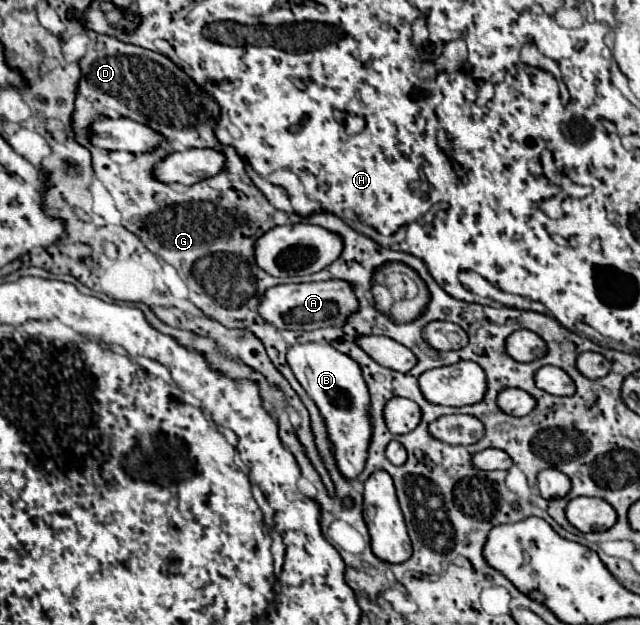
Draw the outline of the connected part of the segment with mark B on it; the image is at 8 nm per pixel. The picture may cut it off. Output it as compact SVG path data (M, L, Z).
M301 343L293 345L287 351L287 363L307 391L307 395L315 401L319 413L323 415L331 451L337 463L339 473L353 481L365 467L367 445L371 439L371 417L369 417L369 389L363 381L361 367L347 355L333 349L329 343Z

